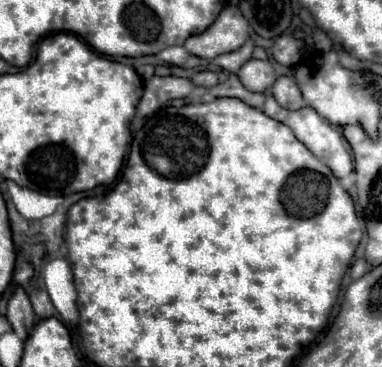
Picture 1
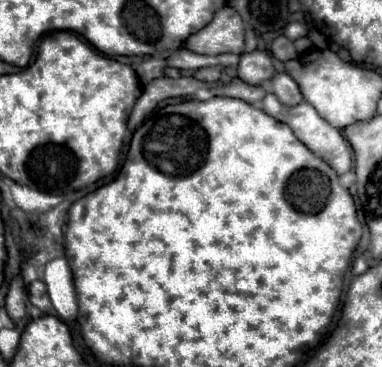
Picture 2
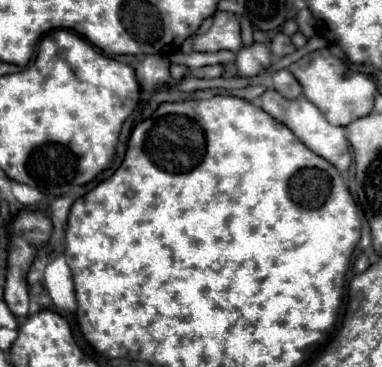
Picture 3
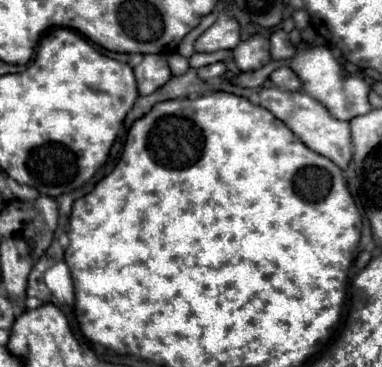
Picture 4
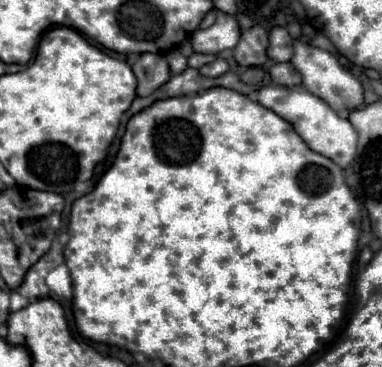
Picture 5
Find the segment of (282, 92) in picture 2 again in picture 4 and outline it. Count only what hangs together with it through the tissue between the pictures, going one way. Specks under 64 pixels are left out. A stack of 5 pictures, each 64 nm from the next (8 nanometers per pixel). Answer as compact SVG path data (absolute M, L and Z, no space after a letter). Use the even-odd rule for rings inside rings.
M282 66L282 68L274 70L274 72L270 74L270 80L272 80L274 86L284 88L284 90L288 90L288 92L298 92L298 90L302 88L300 78L298 78L288 66Z

